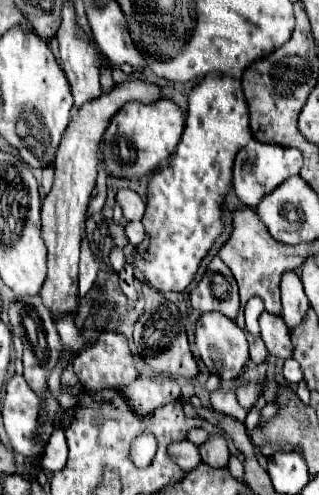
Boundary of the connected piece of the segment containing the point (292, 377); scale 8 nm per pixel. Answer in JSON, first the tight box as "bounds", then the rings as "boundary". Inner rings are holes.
{"bounds":[283,358,303,384],"boundary":[[[287,358],[285,360],[285,366],[283,366],[283,378],[289,382],[289,384],[297,384],[303,374],[301,374],[301,368],[299,368],[299,362],[295,358]]]}

